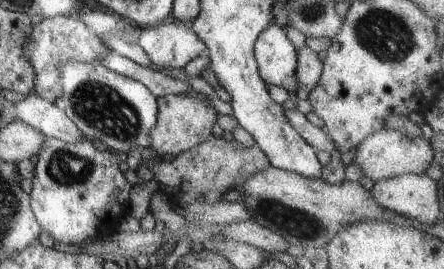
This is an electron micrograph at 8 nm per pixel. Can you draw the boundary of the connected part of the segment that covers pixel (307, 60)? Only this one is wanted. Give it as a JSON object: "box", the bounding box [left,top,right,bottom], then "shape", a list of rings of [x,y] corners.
{"box":[296,44,323,100],"shape":[[[306,44],[297,49],[298,65],[296,77],[298,78],[298,100],[308,98],[311,90],[315,88],[323,70],[323,61],[312,48]]]}

